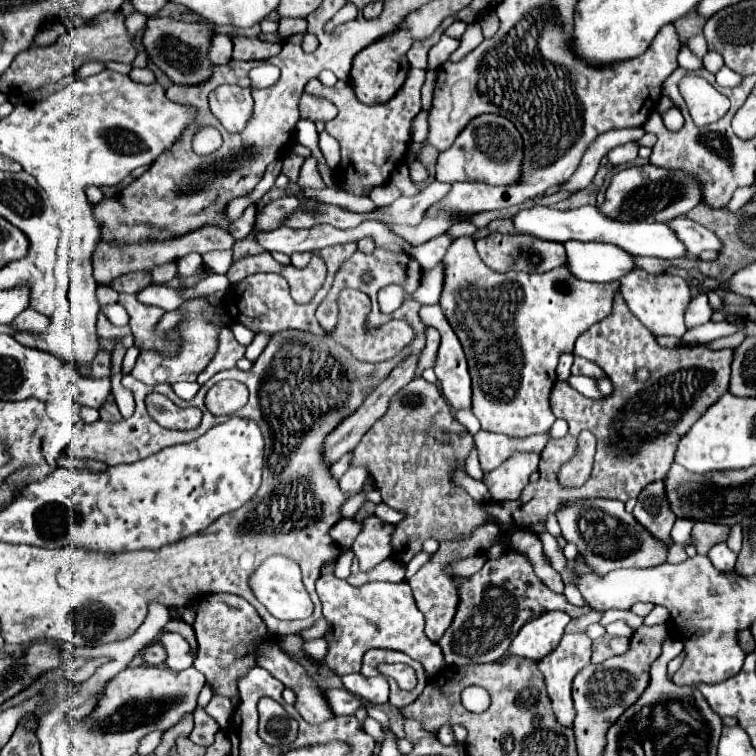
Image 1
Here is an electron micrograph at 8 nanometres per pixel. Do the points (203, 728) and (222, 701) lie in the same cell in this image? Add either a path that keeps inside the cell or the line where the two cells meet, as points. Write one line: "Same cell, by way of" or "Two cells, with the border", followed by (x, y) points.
Two cells, with the border (205, 707), (206, 712), (210, 716), (212, 716), (212, 718), (216, 722), (218, 722), (221, 729)

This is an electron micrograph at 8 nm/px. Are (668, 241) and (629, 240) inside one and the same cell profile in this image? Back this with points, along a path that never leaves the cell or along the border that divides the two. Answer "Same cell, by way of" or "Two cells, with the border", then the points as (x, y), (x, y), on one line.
Same cell, by way of (648, 239)

